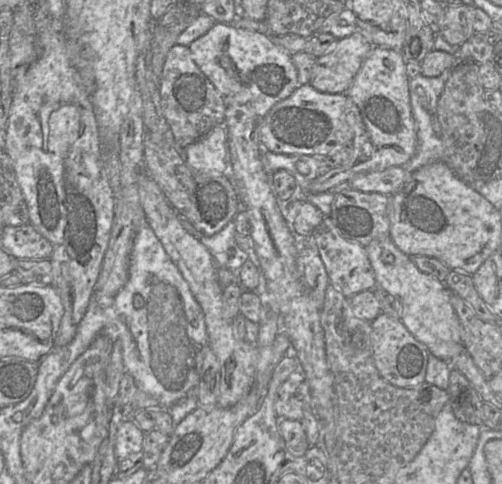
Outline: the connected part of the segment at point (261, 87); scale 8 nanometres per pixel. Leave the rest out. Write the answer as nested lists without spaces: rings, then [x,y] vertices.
[[[217,22],[188,48],[227,106],[245,105],[262,120],[276,103],[290,97],[299,86],[292,56],[274,43],[271,36]]]

